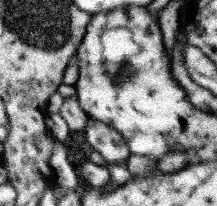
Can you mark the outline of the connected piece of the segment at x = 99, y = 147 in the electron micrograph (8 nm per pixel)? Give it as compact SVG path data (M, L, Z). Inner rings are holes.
M89 118L82 131L87 144L96 150L107 164L125 164L127 154L129 154L127 141L119 136L119 132L113 127Z

